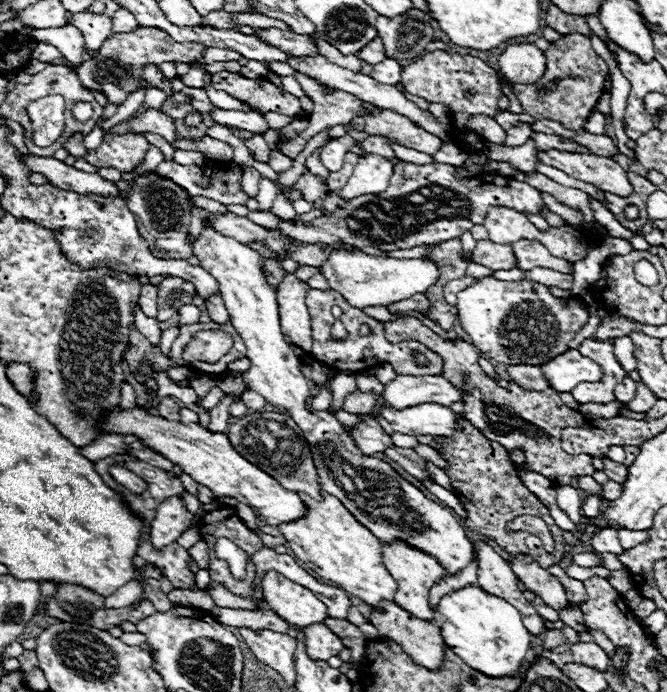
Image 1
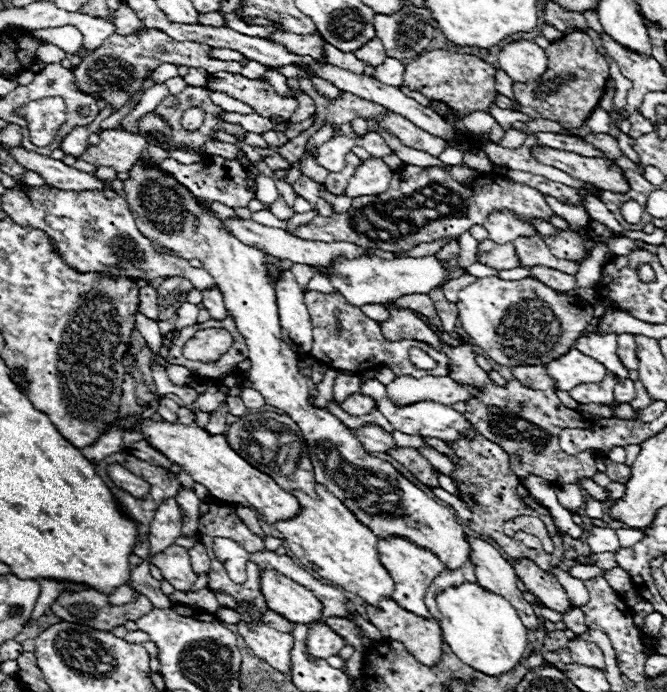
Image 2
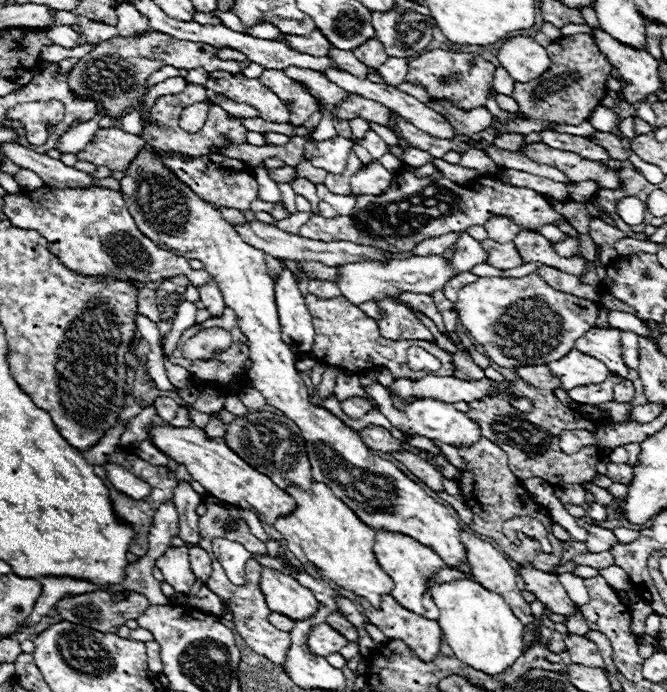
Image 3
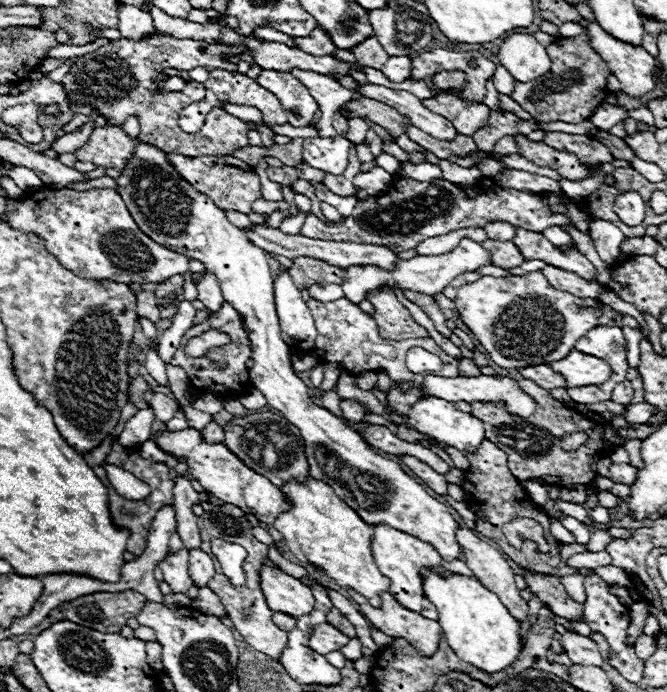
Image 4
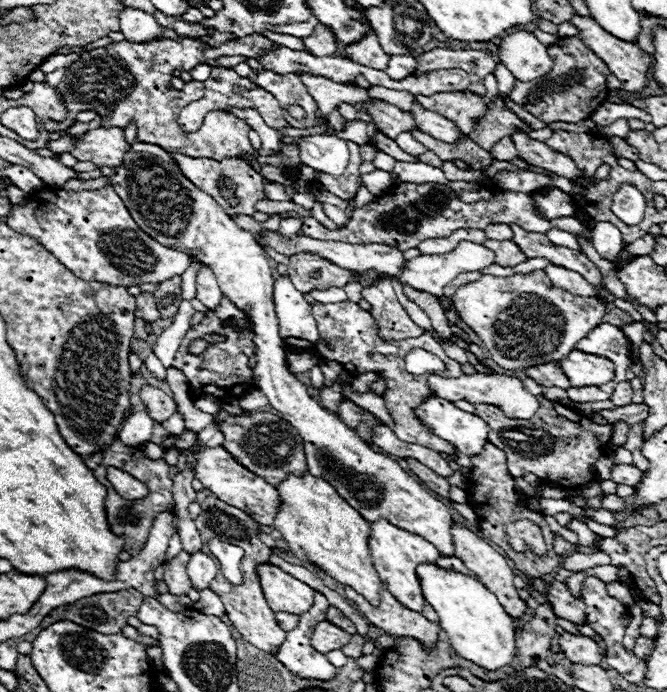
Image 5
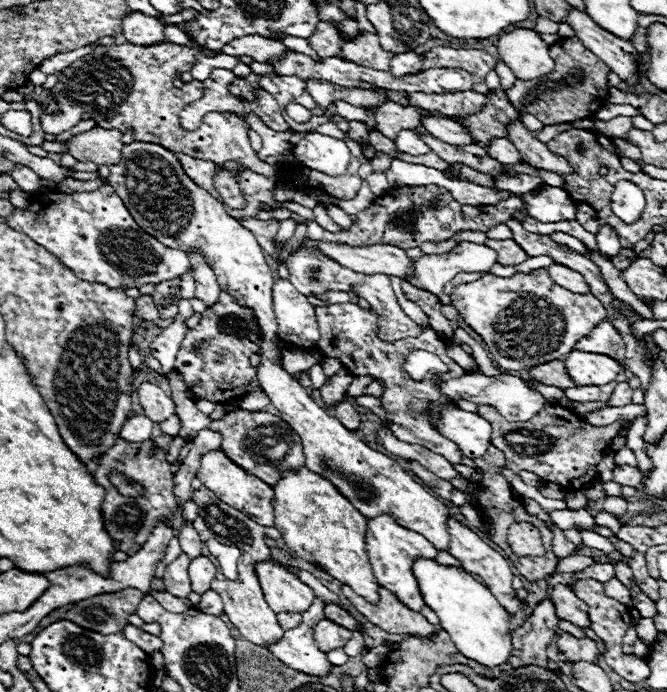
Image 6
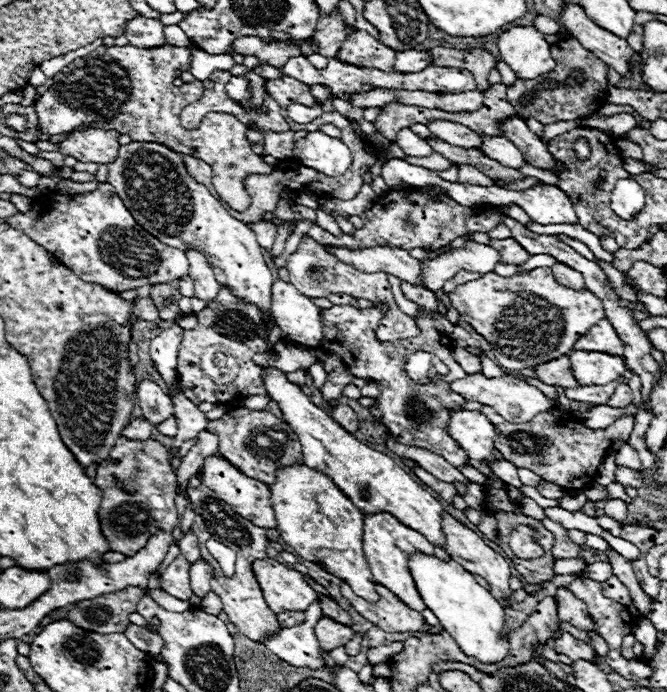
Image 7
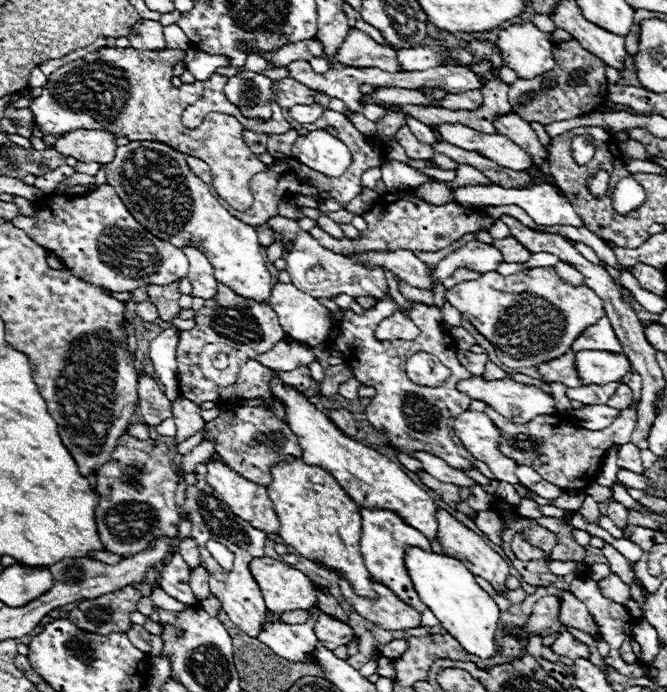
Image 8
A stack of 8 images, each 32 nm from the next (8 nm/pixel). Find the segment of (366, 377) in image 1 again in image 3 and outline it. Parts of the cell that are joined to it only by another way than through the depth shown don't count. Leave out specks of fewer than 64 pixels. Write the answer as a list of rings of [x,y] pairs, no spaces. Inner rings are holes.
[[[372,382],[370,386],[364,388],[364,392],[376,400],[380,412],[392,422],[394,428],[398,428],[402,432],[420,434],[420,436],[426,436],[426,438],[432,438],[432,440],[452,444],[452,446],[474,444],[480,438],[480,426],[476,422],[472,422],[464,412],[454,410],[452,404],[444,404],[444,402],[438,402],[438,400],[416,400],[408,408],[398,410],[398,408],[394,408],[394,404],[392,404],[392,400],[388,396],[388,390],[382,384]]]

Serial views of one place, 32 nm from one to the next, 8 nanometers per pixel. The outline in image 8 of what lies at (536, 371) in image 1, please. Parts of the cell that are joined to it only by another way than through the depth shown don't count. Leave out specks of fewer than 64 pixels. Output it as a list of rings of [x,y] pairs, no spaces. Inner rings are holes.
[[[566,352],[560,358],[554,358],[550,362],[544,362],[538,366],[538,372],[542,376],[544,382],[562,382],[566,388],[576,388],[582,382],[576,376],[576,368],[574,368],[574,354]]]

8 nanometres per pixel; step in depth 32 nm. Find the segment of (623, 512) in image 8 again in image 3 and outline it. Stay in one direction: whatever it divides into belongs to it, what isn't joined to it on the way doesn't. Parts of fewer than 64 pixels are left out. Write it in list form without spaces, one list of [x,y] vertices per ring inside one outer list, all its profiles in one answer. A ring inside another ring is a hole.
[[[588,482],[588,484],[582,484],[592,496],[594,496],[594,500],[598,502],[598,504],[604,504],[604,506],[610,506],[610,504],[614,504],[614,498],[604,490],[604,488],[600,488],[600,486],[596,486],[594,482]]]

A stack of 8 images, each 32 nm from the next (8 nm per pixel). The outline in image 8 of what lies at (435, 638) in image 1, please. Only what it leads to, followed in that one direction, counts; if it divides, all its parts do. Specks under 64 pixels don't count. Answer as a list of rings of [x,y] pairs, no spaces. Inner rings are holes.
[[[340,576],[340,590],[342,590],[342,596],[352,604],[352,608],[360,616],[364,616],[366,620],[370,620],[372,624],[376,624],[376,626],[380,626],[384,630],[420,628],[422,614],[416,612],[414,608],[410,608],[408,604],[404,604],[390,588],[386,588],[380,582],[376,582],[376,586],[374,586],[376,594],[380,596],[374,602],[354,594],[352,586],[348,584],[348,580],[344,576]]]

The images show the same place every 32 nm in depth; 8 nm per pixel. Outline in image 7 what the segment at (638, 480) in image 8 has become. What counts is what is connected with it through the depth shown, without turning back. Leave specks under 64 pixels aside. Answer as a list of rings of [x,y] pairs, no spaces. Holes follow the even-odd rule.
[[[616,468],[616,482],[624,484],[632,488],[642,488],[644,486],[644,478],[639,471],[632,468]]]

